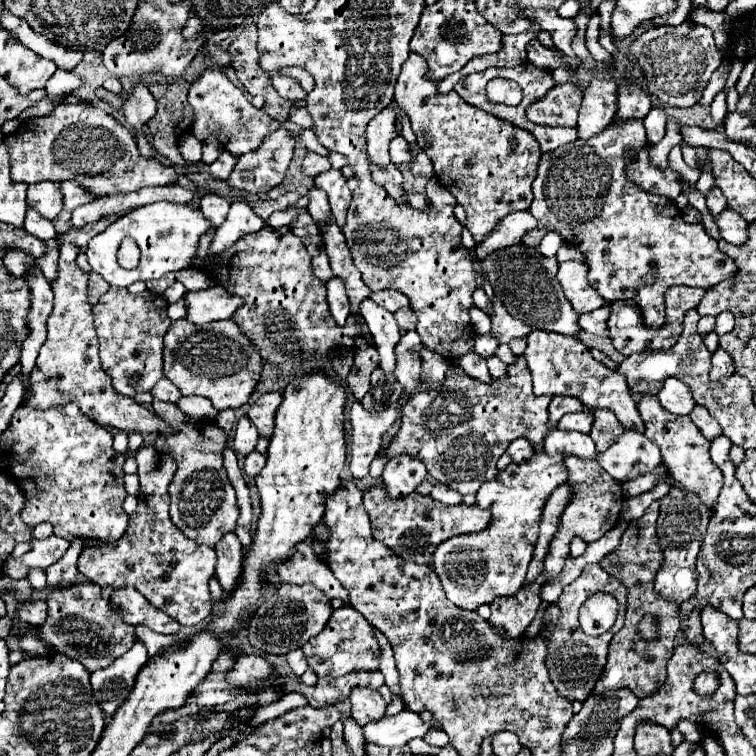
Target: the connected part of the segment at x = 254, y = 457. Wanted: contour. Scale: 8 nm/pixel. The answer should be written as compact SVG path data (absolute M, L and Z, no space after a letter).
M253 451L253 453L249 453L247 457L245 457L245 473L249 475L249 477L255 477L261 469L263 469L263 465L265 465L265 455L261 455L261 453L257 453L257 451Z

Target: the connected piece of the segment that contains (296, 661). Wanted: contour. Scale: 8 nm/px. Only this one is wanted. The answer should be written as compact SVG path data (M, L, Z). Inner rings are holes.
M295 649L295 651L287 653L287 655L289 655L289 667L293 669L293 673L295 675L303 675L305 669L307 669L307 661L305 661L303 651L301 649Z

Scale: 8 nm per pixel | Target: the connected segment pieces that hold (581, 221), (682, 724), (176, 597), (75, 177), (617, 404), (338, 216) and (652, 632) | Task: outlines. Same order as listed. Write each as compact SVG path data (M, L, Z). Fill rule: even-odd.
M627 123L623 131L611 131L609 127L603 129L599 135L583 141L575 139L547 155L541 155L539 173L533 181L535 199L529 207L531 215L539 219L539 227L529 231L523 237L523 243L537 245L547 231L559 231L563 239L579 247L589 263L589 285L605 299L631 299L639 303L643 321L649 327L661 327L665 319L663 307L663 293L671 285L691 285L691 287L713 287L725 279L731 279L739 273L735 261L719 251L717 241L705 231L703 223L685 223L683 213L675 205L673 199L643 191L643 187L635 185L627 177L627 165L639 151L647 145L645 127L643 123Z
M681 719L675 727L683 733L685 741L689 741L689 743L699 743L701 741L701 731L699 731L699 727L695 723L691 723L687 719Z
M141 447L135 453L137 465L139 465L139 507L129 519L127 533L115 541L107 543L107 551L83 551L79 555L79 573L87 577L87 581L99 585L99 587L135 587L141 595L145 595L157 609L173 617L181 625L197 625L207 615L211 615L211 595L209 595L209 579L215 575L215 551L207 545L197 545L195 541L187 539L169 519L169 493L167 487L175 475L177 463L169 453L159 453L155 447Z
M57 105L45 117L23 121L3 143L11 159L11 179L27 185L41 181L75 181L93 197L133 193L149 185L169 185L179 175L167 163L143 159L127 127L91 105Z
M533 329L527 337L525 357L527 357L527 365L531 369L531 375L533 375L535 395L545 395L545 393L573 395L591 409L595 409L595 407L611 409L623 425L639 427L639 431L643 431L643 423L639 419L637 405L627 389L627 381L623 379L623 375L619 375L619 373L607 369L605 365L601 365L599 361L595 361L589 353L589 347L583 341L579 341L575 337L567 337L567 335L557 335L551 331Z
M329 169L325 173L315 175L313 177L313 187L317 187L317 189L327 193L329 205L331 205L331 211L333 211L333 217L335 217L335 223L339 225L339 229L343 229L345 227L347 207L349 207L349 201L351 201L351 191L349 191L341 171Z
M645 615L639 623L639 634L641 637L645 637L645 639L655 639L658 637L657 635L657 624L655 621L655 617L653 615Z

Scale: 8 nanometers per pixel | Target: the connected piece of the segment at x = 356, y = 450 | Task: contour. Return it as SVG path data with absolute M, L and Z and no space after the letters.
M357 401L351 405L351 433L349 433L349 445L351 445L351 463L349 471L353 477L365 477L369 473L369 465L375 459L381 437L385 431L391 429L391 425L397 421L397 413L403 405L397 401L395 405L379 411L379 415L365 411Z

